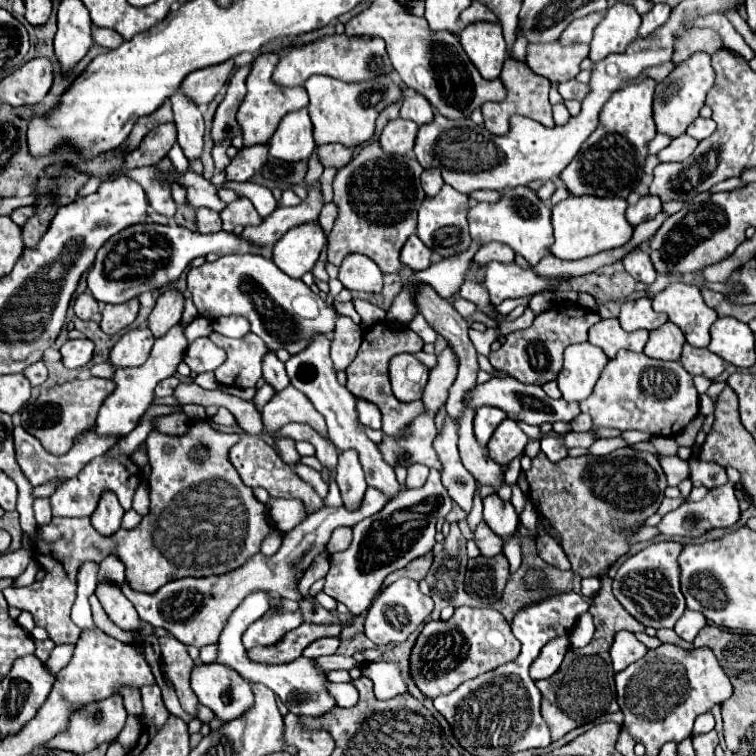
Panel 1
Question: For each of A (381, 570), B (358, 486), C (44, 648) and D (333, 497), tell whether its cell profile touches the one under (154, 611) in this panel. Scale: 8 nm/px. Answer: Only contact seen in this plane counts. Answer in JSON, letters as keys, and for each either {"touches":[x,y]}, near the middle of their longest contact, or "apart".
{"A":{"touches":[370,516]},"B":{"touches":[359,505]},"C":"apart","D":{"touches":[332,506]}}

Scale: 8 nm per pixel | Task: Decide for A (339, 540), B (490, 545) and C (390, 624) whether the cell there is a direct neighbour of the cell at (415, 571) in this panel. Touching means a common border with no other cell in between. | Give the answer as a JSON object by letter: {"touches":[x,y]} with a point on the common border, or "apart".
{"A":"apart","B":"apart","C":{"touches":[400,578]}}

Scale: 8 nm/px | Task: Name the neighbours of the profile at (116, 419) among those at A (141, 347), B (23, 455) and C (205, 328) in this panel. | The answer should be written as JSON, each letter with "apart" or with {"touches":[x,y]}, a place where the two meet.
{"A":{"touches":[140,364]},"B":{"touches":[103,437]},"C":{"touches":[184,335]}}

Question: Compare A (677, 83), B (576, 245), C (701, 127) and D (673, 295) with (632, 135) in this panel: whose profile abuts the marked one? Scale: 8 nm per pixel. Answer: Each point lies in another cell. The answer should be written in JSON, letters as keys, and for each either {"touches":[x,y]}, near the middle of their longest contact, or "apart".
{"A":{"touches":[652,109]},"B":{"touches":[598,196]},"C":"apart","D":"apart"}

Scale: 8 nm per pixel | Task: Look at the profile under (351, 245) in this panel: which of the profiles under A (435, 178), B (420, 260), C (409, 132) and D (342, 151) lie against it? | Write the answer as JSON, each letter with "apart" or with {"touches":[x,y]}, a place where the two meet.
{"A":{"touches":[421,183]},"B":{"touches":[402,246]},"C":{"touches":[391,153]},"D":{"touches":[351,157]}}

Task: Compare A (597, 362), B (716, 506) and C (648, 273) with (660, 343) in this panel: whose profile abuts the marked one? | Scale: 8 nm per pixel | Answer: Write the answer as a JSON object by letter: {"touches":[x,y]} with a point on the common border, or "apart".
{"A":"apart","B":"apart","C":"apart"}

